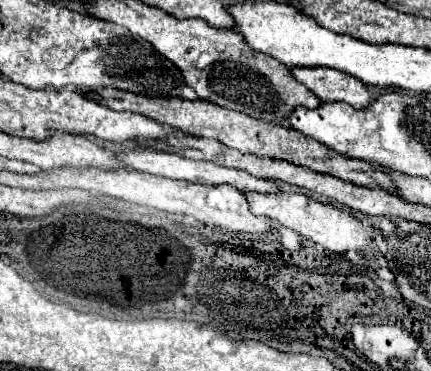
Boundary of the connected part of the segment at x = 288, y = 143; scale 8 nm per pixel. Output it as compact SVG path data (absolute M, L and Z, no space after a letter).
M101 88L101 92L85 92L89 100L97 100L97 104L105 104L107 108L113 110L127 110L127 112L137 112L141 116L149 116L151 120L157 120L159 124L177 128L179 132L191 134L191 136L203 136L203 138L215 138L223 142L229 148L235 148L243 154L255 154L255 156L267 156L267 158L281 158L287 162L293 162L297 166L307 166L315 172L321 174L333 174L335 178L359 184L359 186L369 186L369 188L383 188L383 190L393 190L393 182L387 174L381 172L381 168L371 166L369 162L353 160L343 154L333 152L331 148L319 144L317 140L287 128L287 126L275 126L271 122L263 122L257 118L251 118L241 112L233 112L227 108L221 108L217 104L205 102L205 100L183 100L183 98L149 98L117 88Z

